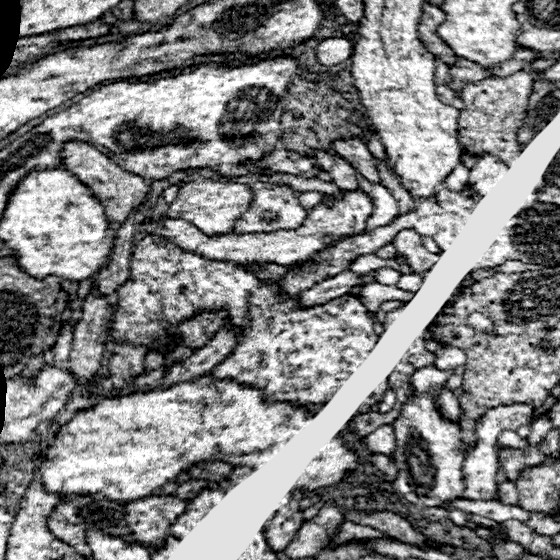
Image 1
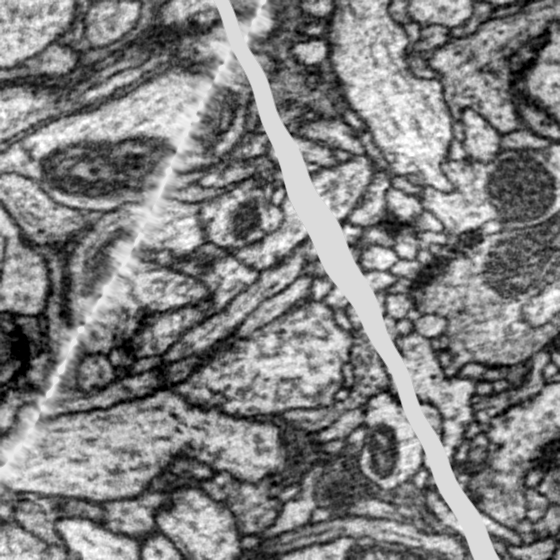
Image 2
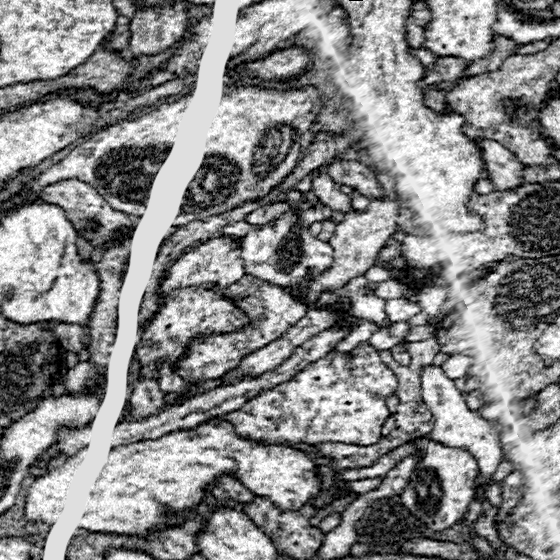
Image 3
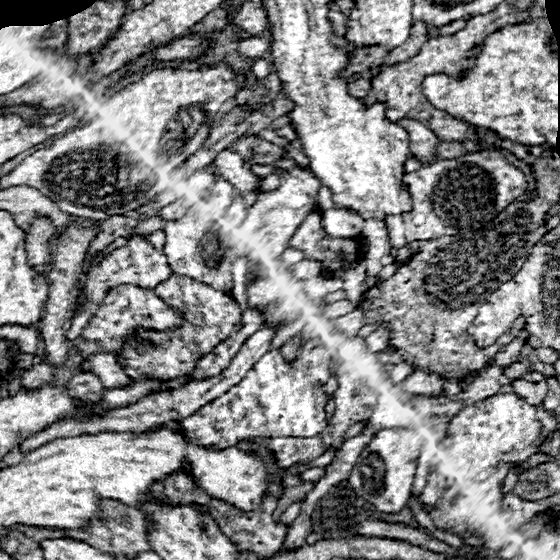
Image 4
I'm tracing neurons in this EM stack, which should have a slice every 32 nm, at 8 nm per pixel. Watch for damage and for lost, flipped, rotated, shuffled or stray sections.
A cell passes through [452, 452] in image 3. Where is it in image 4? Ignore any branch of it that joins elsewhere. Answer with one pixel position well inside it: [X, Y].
[384, 473]

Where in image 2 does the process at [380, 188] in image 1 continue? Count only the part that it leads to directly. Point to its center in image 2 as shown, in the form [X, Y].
[374, 206]

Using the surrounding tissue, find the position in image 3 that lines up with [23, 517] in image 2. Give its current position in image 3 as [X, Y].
[76, 554]

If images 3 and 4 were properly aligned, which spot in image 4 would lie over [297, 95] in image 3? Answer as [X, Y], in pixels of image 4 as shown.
[208, 78]

